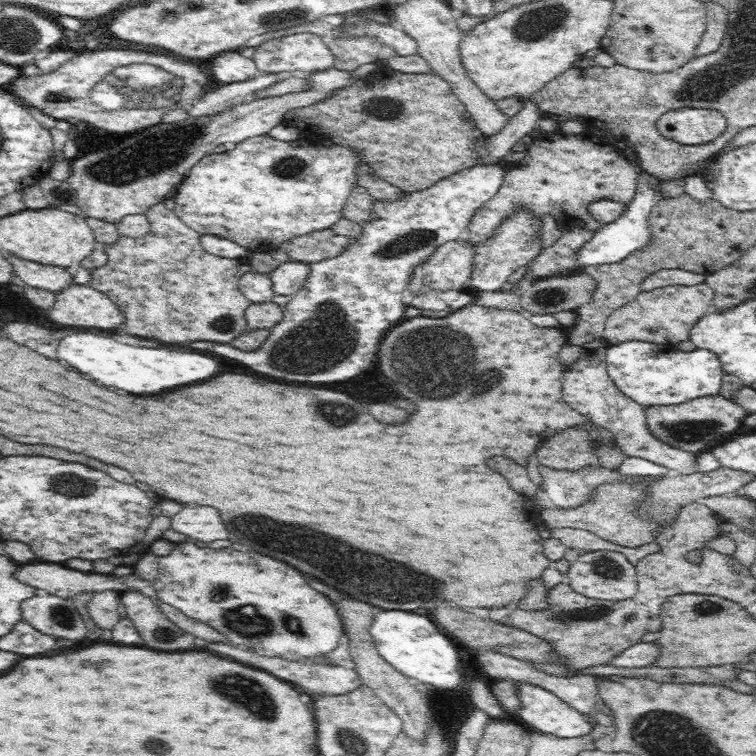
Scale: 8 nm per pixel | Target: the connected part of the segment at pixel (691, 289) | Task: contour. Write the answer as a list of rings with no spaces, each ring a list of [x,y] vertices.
[[[709,285],[665,286],[651,291],[640,290],[637,297],[614,310],[607,318],[603,339],[609,346],[630,341],[651,342],[660,346],[688,340],[688,331],[694,322],[714,308],[715,292]]]

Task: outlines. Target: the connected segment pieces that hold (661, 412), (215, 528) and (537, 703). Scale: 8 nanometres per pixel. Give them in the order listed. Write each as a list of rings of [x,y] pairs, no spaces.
[[[722,396],[700,397],[681,405],[647,407],[647,425],[652,434],[670,446],[698,453],[714,442],[722,440],[722,434],[730,434],[739,428],[748,411]]]
[[[196,506],[196,508],[182,508],[176,516],[170,518],[170,529],[188,540],[198,542],[212,542],[212,540],[226,540],[228,532],[214,508]]]
[[[514,682],[514,693],[518,697],[517,722],[529,732],[540,732],[544,735],[554,736],[557,740],[562,738],[576,738],[590,732],[590,723],[580,711],[566,704],[562,699],[549,690],[528,684],[527,682]]]

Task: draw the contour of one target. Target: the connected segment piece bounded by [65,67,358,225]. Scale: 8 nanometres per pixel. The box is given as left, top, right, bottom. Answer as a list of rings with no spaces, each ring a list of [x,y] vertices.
[[[333,67],[313,71],[309,75],[306,90],[252,99],[210,118],[188,118],[178,124],[158,124],[134,132],[110,150],[76,156],[70,162],[69,176],[65,181],[76,192],[76,205],[81,216],[117,225],[126,215],[145,214],[151,206],[173,197],[190,166],[196,166],[204,156],[214,154],[218,146],[224,144],[232,148],[243,140],[266,136],[272,128],[284,123],[288,112],[323,103],[342,90],[349,91],[358,82],[350,72]]]

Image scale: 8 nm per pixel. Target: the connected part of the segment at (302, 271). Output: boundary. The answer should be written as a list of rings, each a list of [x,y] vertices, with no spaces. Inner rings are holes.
[[[290,260],[274,268],[267,274],[270,283],[272,283],[274,294],[287,297],[294,294],[302,286],[302,282],[306,280],[306,274],[308,274],[306,268],[308,265]]]

